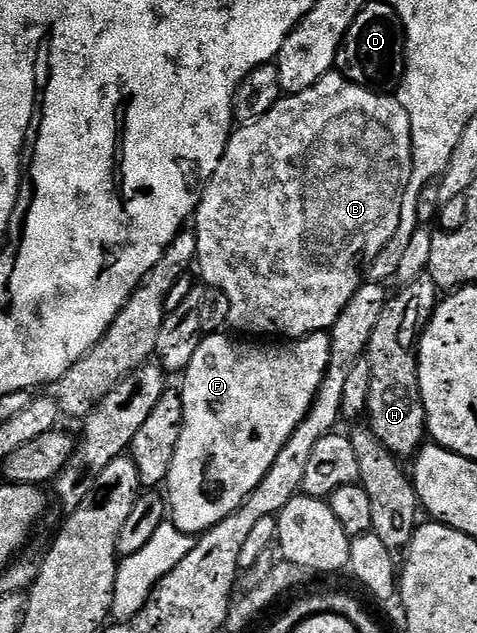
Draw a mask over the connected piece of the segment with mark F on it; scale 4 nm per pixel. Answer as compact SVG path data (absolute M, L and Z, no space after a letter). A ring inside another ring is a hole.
M214 331L209 335L203 336L200 347L196 355L192 355L192 363L184 370L186 386L180 389L182 402L184 403L184 419L182 420L182 434L180 443L176 447L176 459L170 468L170 474L164 482L165 492L168 494L168 513L180 531L191 535L201 535L206 530L216 527L224 519L231 517L248 498L258 490L258 485L268 475L270 468L276 463L283 447L288 443L290 436L298 430L298 425L310 413L314 406L314 400L318 398L322 384L326 379L326 372L330 367L330 335L329 332L312 333L309 337L301 339L290 339L285 343L266 343L261 349L258 345L249 345L249 340L233 341L222 331Z

